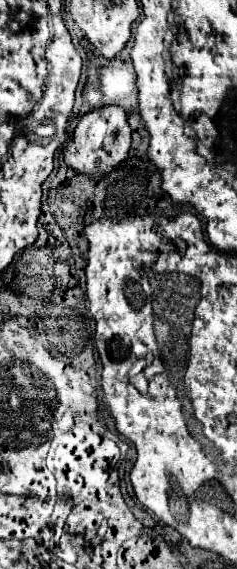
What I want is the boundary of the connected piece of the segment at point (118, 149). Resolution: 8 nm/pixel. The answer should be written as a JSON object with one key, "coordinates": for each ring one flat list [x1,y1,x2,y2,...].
{"coordinates":[[109,104,109,106,89,110,79,118,77,128,73,132,73,140,65,150,65,162,77,172,103,178,115,166,119,166,123,158,127,158,129,146,131,146,131,128,127,122,127,112,123,106]]}

